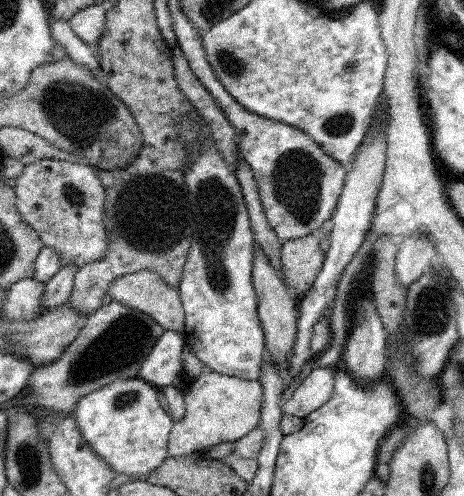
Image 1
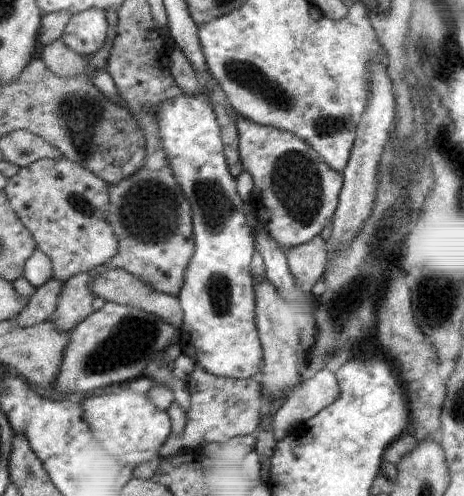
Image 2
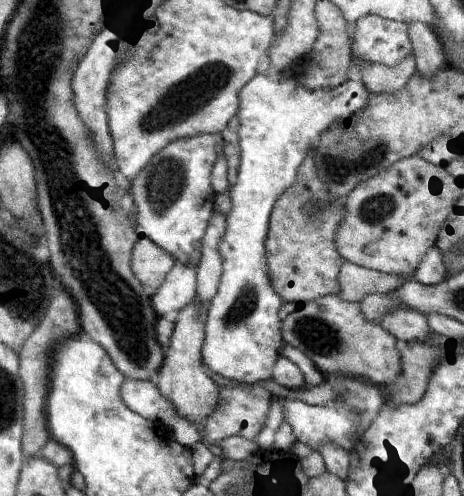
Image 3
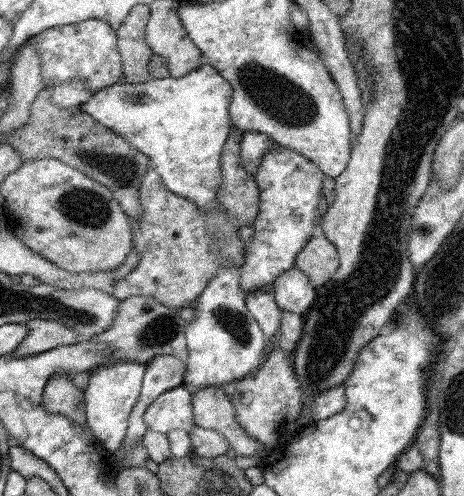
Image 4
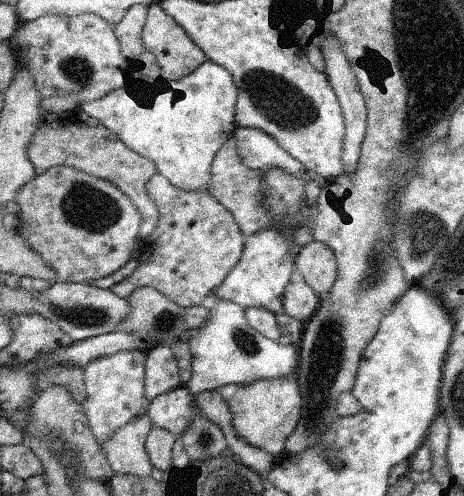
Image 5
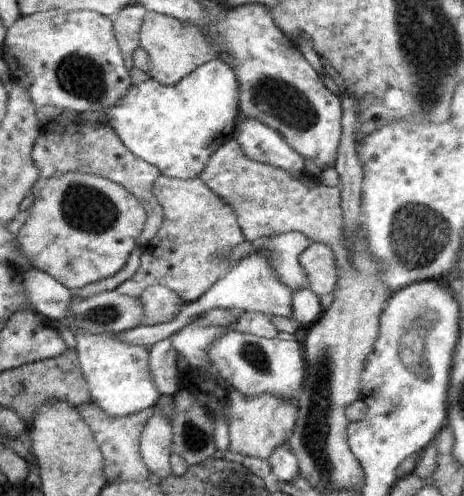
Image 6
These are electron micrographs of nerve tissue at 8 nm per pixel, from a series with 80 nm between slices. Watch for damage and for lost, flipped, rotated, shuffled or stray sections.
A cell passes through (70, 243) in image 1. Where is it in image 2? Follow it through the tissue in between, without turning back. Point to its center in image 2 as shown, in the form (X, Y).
(66, 206)

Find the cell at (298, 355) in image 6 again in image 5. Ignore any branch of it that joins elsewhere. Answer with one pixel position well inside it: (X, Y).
(226, 351)

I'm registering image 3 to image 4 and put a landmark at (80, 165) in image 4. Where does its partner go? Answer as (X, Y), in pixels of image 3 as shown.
(377, 166)

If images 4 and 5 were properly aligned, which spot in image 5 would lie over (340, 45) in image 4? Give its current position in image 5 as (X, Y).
(341, 48)

